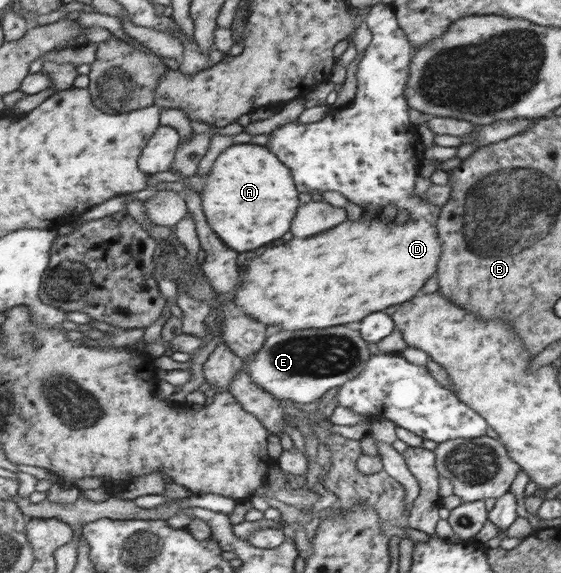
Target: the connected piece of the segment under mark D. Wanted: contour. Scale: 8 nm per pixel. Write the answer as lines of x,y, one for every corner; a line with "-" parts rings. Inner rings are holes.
377,212
371,219
343,221
343,224
319,233
317,237
291,239
285,245
265,249
259,257
252,259
249,269
239,278
233,290
232,300
240,311
267,327
267,334
297,329
323,329
336,325
351,324
363,320
365,315
381,312
390,305
408,302
417,295
423,281
436,273
444,241
436,225
419,220
405,225
391,225
377,219

